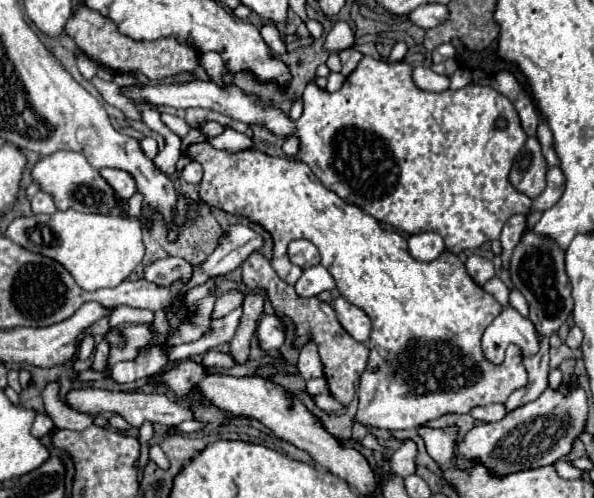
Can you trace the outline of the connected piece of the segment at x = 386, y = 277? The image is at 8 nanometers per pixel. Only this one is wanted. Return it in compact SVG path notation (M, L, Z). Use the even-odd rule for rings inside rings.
M195 144L187 150L187 156L197 160L205 170L199 184L201 202L221 208L229 214L247 216L273 236L275 248L271 264L279 278L283 278L287 284L297 282L301 268L289 260L287 244L299 238L309 240L317 246L321 264L335 278L337 290L371 318L373 330L369 338L369 370L365 370L359 382L359 408L353 422L383 430L407 430L419 424L427 424L429 420L435 420L443 414L465 414L471 412L473 406L505 402L513 390L527 384L527 372L521 362L523 354L515 344L508 346L501 364L491 364L483 356L481 336L501 313L502 306L479 284L475 284L471 276L467 276L463 262L455 254L443 252L433 262L415 260L407 250L405 236L383 230L373 216L365 214L353 204L347 204L335 192L327 190L303 162L273 158L257 150L243 150L233 154L215 150L211 144Z

